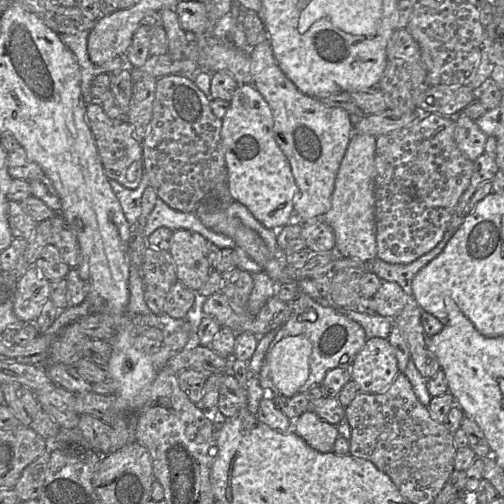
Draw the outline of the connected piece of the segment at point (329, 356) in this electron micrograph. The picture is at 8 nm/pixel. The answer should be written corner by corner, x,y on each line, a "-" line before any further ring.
299,292
296,311
278,330
264,359
274,386
274,398
292,397
321,385
326,373
334,368
350,369
367,341
364,329
355,321

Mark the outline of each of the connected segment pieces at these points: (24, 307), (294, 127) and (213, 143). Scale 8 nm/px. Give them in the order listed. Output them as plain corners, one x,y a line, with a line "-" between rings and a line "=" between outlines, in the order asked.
31,266
17,280
13,310
18,319
35,324
50,294
50,281
36,266
=
268,38
249,50
254,87
271,108
275,140
290,164
298,187
294,210
303,222
321,216
331,208
336,175
353,133
351,115
343,108
326,105
302,93
279,68
=
169,74
156,81
152,120
149,132
141,140
143,165
149,184
158,197
172,209
191,213
204,200
212,198
218,205
228,206
232,201
228,188
227,167
221,139
222,120
212,112
210,98
195,84
193,77
182,74

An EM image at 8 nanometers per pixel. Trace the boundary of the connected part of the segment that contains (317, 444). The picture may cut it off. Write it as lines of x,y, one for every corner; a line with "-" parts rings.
305,411
293,422
292,430
311,448
321,453
333,452
335,440
339,436
337,426
310,411

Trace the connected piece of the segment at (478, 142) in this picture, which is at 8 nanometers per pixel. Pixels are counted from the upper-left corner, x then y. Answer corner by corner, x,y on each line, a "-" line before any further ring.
462,113
455,117
455,140
460,151
473,162
485,153
487,135

